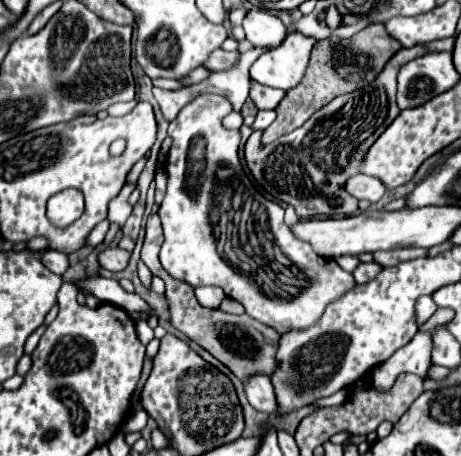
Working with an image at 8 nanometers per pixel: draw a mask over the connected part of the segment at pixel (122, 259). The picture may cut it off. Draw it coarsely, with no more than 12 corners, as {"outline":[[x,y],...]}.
{"outline":[[105,249],[99,263],[109,271],[123,271],[129,253],[123,249]]}

